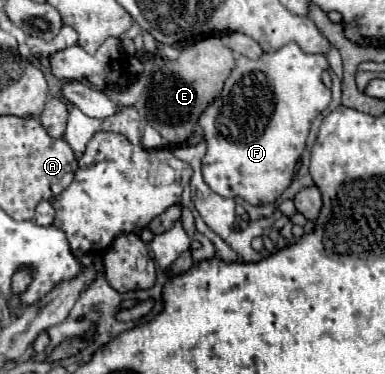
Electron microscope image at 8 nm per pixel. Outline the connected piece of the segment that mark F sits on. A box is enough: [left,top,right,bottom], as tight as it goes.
[199,43,331,205]

